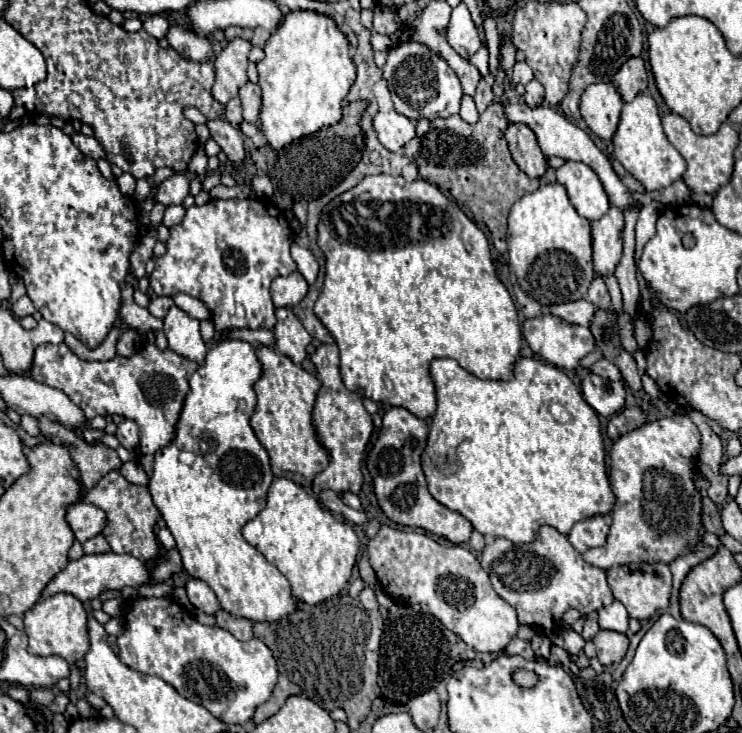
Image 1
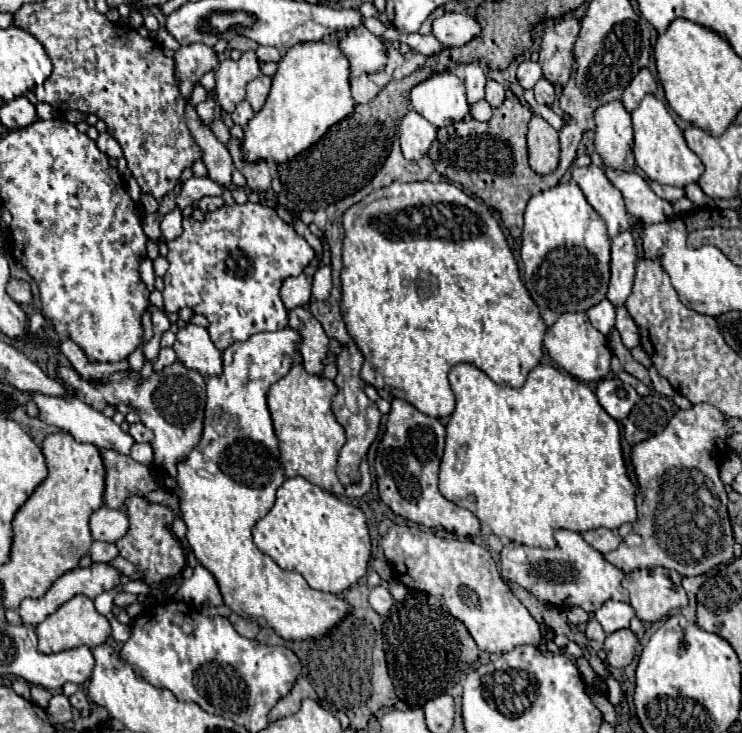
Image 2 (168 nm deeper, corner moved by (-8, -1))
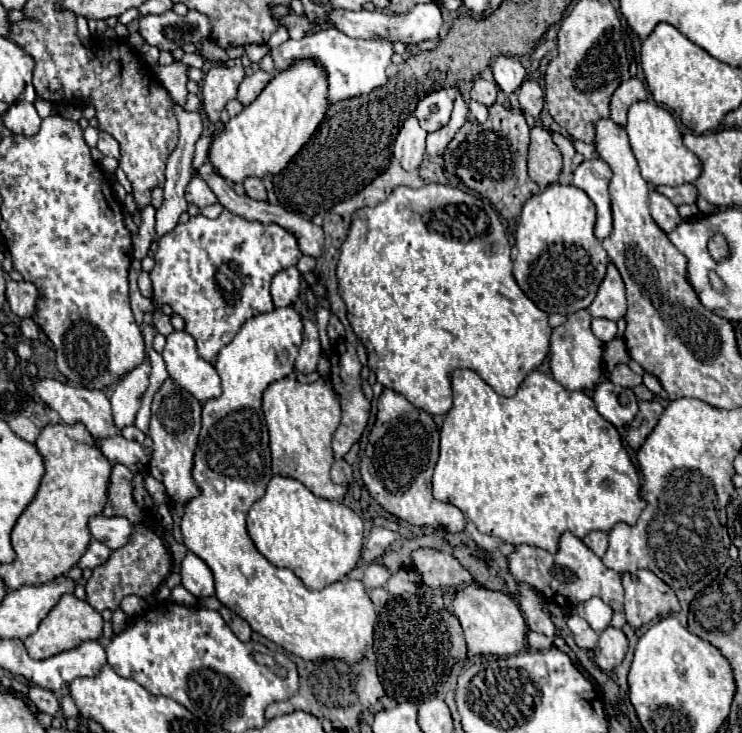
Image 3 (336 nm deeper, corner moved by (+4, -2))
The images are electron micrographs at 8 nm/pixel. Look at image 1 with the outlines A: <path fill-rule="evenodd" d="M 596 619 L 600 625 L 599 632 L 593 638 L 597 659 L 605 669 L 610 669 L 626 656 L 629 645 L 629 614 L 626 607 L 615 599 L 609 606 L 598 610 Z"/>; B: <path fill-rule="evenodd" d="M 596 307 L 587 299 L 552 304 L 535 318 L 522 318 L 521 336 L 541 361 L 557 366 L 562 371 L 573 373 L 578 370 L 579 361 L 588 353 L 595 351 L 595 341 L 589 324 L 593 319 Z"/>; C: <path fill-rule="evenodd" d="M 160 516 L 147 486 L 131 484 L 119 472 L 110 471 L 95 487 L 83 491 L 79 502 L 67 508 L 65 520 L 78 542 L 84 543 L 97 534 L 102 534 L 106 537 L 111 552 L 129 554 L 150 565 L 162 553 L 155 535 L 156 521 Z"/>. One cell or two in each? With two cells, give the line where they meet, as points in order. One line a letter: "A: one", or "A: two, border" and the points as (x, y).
A: two, border (600, 629), (612, 629), (627, 634)
B: two, border (544, 311), (556, 315), (569, 323), (588, 327)
C: two, border (81, 500), (97, 505), (105, 514), (101, 533)

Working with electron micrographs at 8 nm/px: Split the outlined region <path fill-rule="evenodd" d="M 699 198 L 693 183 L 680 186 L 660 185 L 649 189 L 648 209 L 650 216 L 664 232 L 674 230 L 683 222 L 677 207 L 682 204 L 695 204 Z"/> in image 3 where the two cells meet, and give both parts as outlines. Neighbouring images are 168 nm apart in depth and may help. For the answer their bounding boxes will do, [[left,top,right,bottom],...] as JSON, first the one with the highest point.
[[654,183,699,207],[648,188,683,233]]

